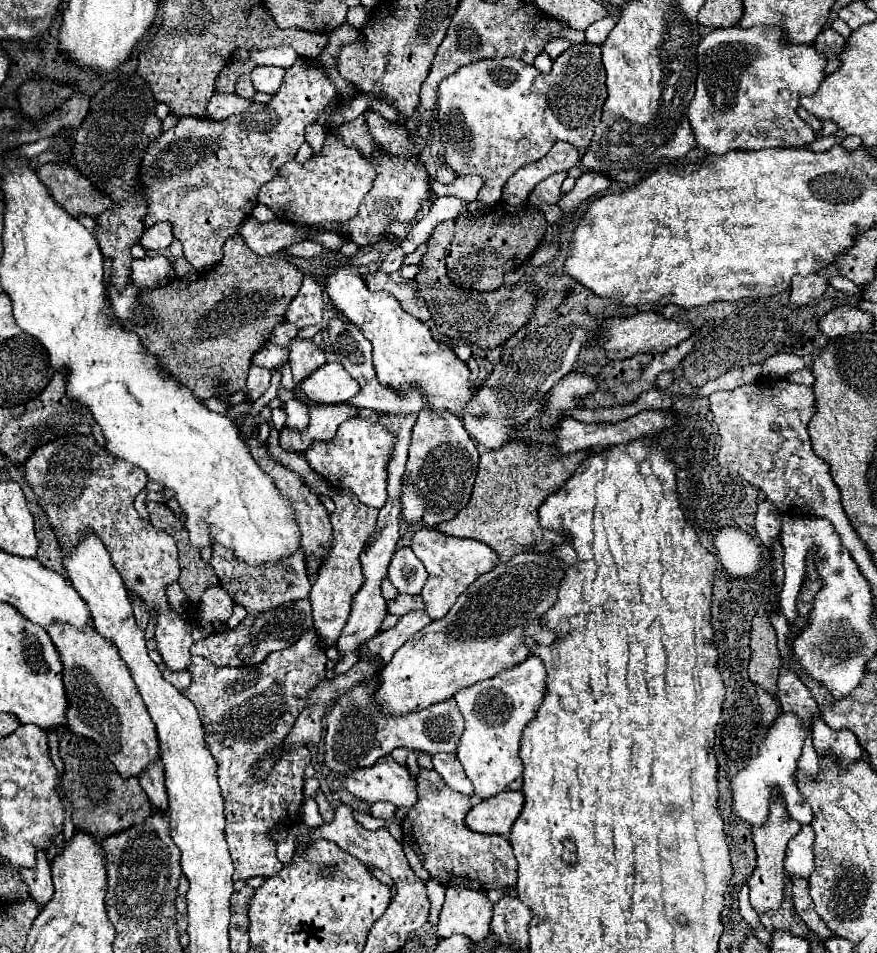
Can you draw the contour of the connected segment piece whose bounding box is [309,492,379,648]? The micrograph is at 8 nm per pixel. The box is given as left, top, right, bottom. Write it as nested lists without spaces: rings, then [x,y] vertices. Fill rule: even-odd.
[[[351,492],[335,494],[333,502],[337,506],[335,512],[331,514],[333,548],[331,548],[327,560],[323,562],[319,576],[309,592],[309,600],[311,600],[311,608],[313,608],[313,630],[319,636],[319,640],[323,640],[325,648],[329,648],[337,642],[337,638],[347,622],[347,616],[351,612],[351,602],[365,582],[365,576],[361,572],[359,554],[375,528],[375,520],[377,520],[377,512],[379,512],[377,508],[367,508],[365,504],[361,504],[357,500],[357,496]]]

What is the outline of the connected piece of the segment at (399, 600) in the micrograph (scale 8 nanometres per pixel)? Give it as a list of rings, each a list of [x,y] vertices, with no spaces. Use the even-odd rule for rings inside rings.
[[[397,596],[393,602],[389,602],[389,612],[397,616],[405,616],[415,610],[423,610],[425,604],[421,596]]]

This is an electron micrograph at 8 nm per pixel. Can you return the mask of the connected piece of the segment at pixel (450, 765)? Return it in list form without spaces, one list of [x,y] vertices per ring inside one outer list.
[[[435,754],[433,758],[433,768],[441,774],[441,778],[457,792],[475,798],[475,792],[471,788],[471,780],[467,780],[463,766],[459,764],[455,754]]]

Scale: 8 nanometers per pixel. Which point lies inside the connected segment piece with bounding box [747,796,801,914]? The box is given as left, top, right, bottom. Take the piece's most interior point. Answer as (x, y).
(766, 885)

